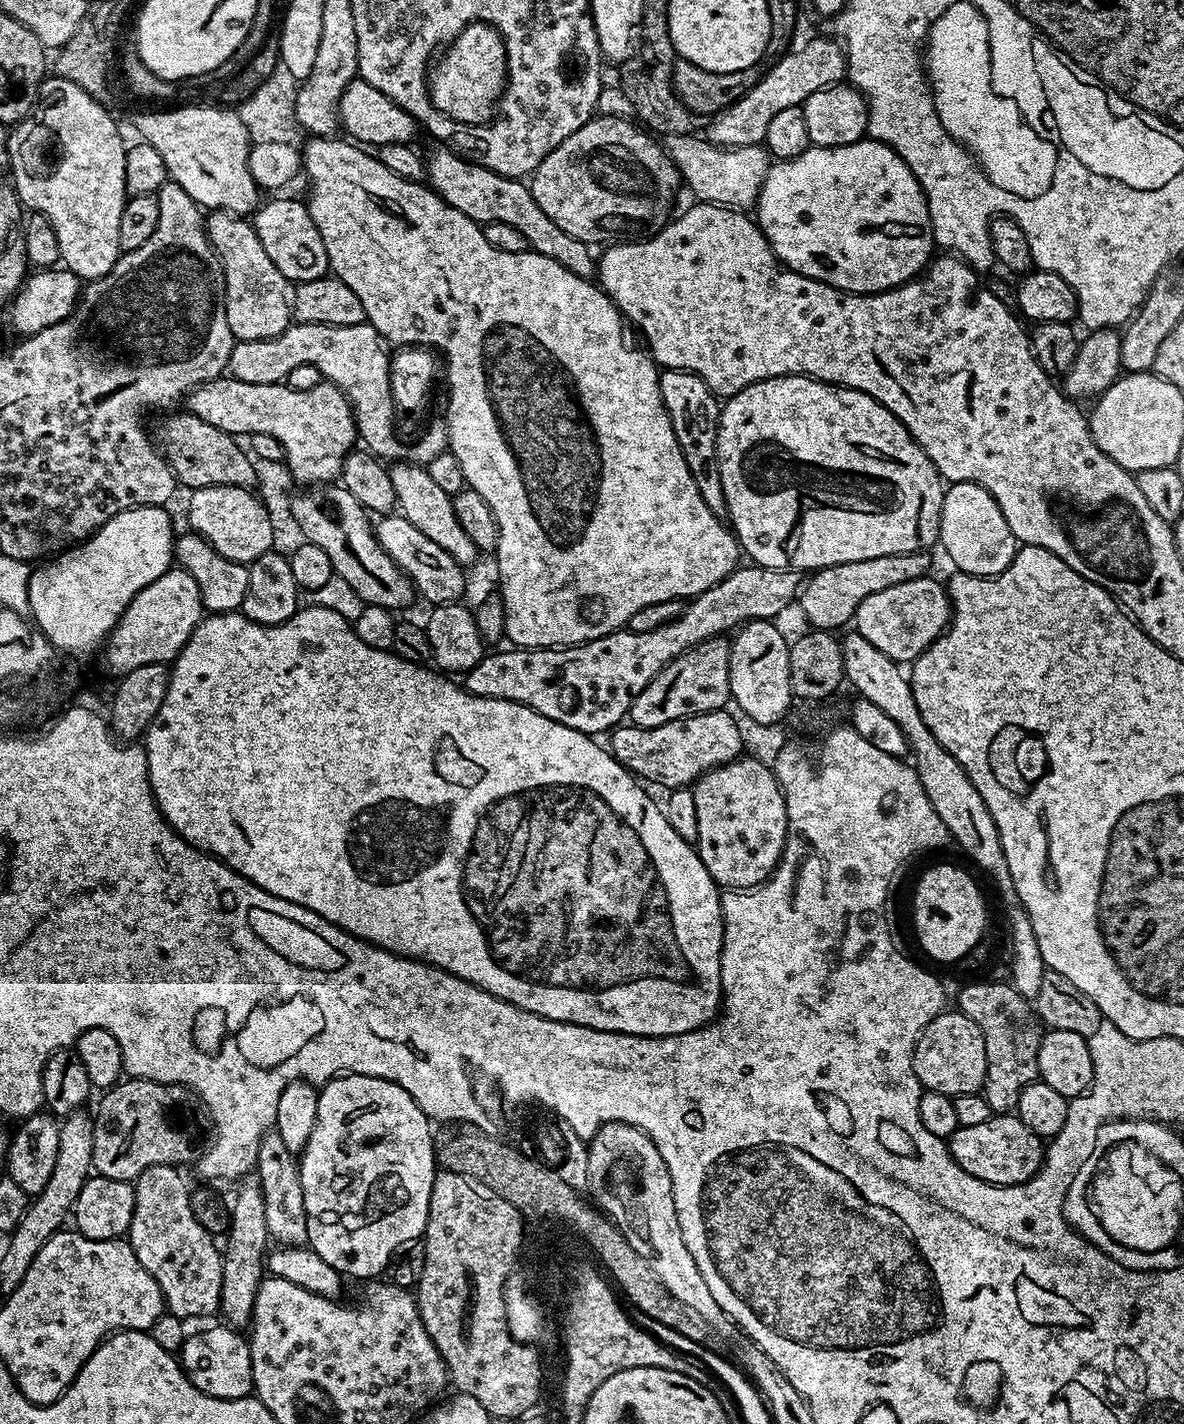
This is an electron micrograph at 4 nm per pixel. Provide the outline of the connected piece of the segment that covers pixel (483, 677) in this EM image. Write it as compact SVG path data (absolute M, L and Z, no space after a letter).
M759 566L737 567L722 582L710 586L700 596L691 597L689 608L685 607L680 615L669 624L652 628L649 632L630 632L621 630L612 632L589 644L565 646L563 648L538 648L529 650L513 647L512 652L489 651L463 677L462 686L470 694L495 700L509 700L530 706L538 714L550 718L554 722L562 722L562 726L570 726L570 730L578 730L582 734L607 733L621 723L620 720L632 711L634 698L646 690L646 686L674 658L678 658L686 650L696 648L702 642L714 640L739 629L749 620L772 620L779 612L788 608L788 603L797 599L802 588L802 576L799 571L790 568L762 568Z

